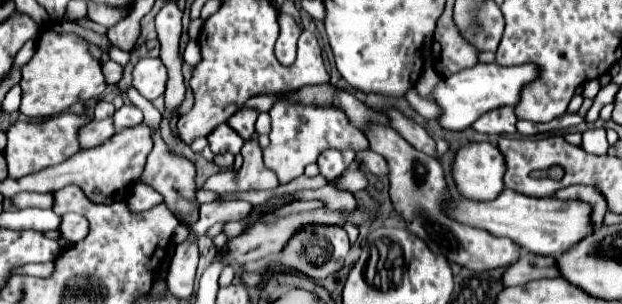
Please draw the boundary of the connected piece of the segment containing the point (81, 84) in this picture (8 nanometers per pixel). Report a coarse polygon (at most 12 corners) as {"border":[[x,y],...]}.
{"border":[[39,33],[21,113],[57,115],[97,99],[101,63],[75,33]]}

